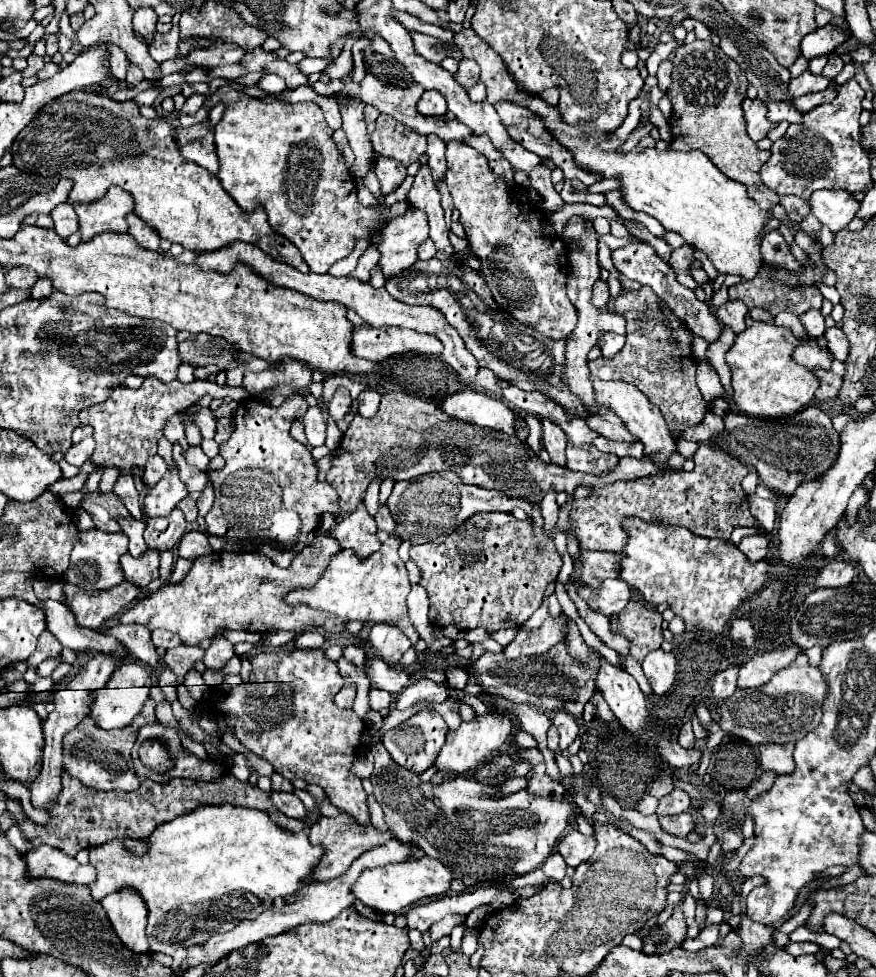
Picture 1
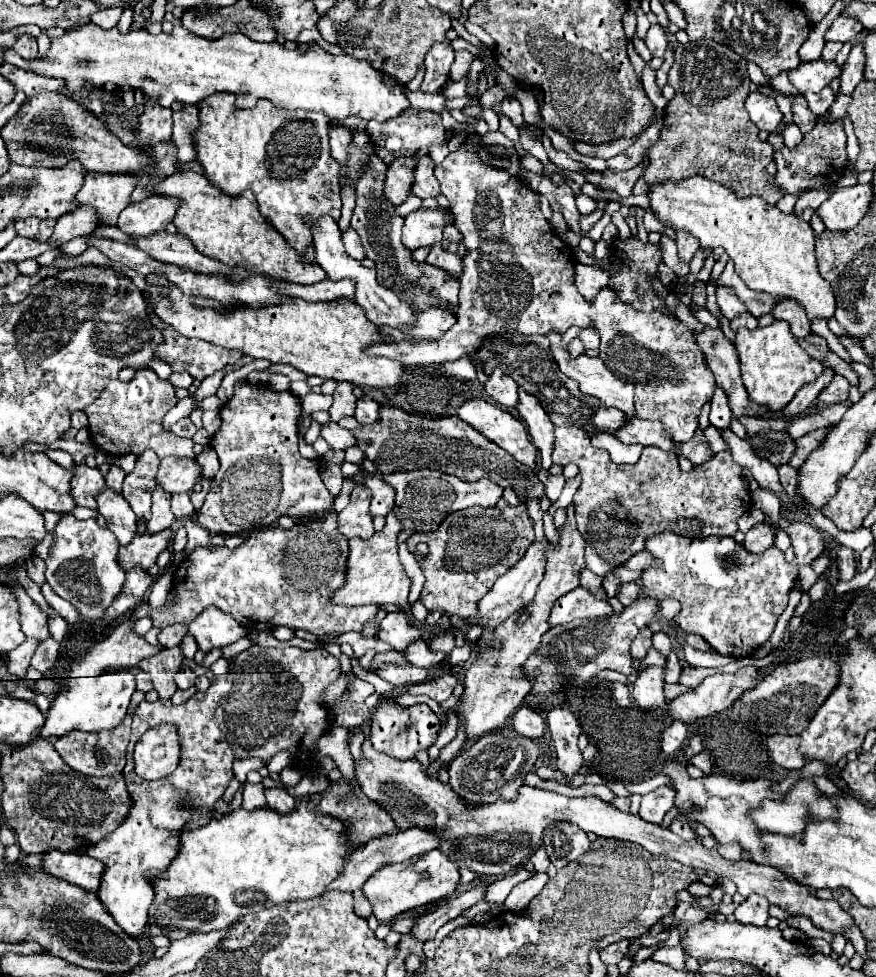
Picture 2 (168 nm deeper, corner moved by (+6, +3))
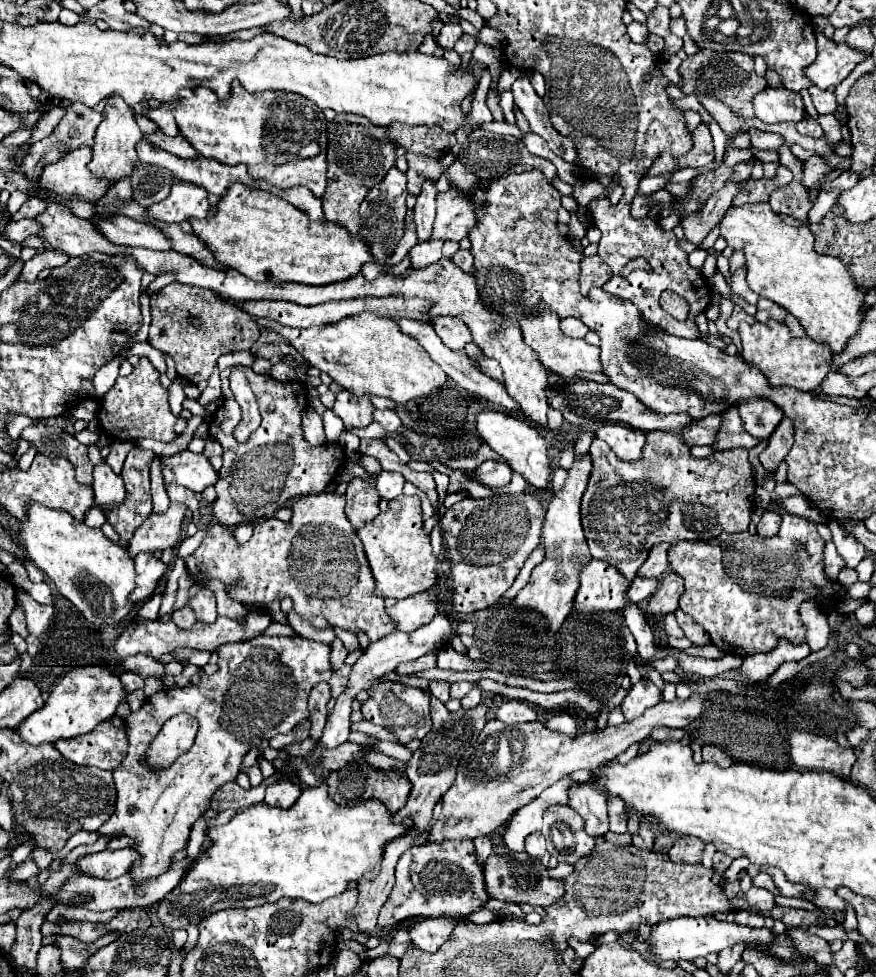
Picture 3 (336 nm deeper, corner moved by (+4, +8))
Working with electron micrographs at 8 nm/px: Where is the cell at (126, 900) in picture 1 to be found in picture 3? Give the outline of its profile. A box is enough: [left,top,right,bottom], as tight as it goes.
[100,637,332,883]

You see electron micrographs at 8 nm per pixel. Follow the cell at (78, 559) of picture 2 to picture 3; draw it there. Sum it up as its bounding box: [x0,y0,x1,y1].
[18,501,136,627]

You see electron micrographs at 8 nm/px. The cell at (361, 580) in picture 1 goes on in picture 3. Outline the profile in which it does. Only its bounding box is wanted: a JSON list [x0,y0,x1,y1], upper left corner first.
[356,495,436,599]

